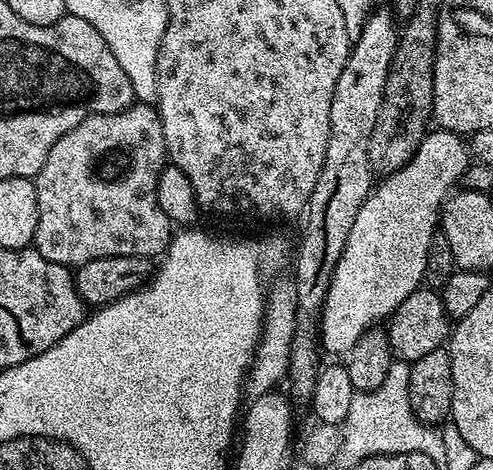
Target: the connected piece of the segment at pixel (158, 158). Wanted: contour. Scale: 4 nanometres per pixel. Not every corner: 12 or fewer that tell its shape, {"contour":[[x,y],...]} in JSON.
{"contour":[[151,105],[92,113],[34,178],[34,248],[159,258],[167,156]]}

